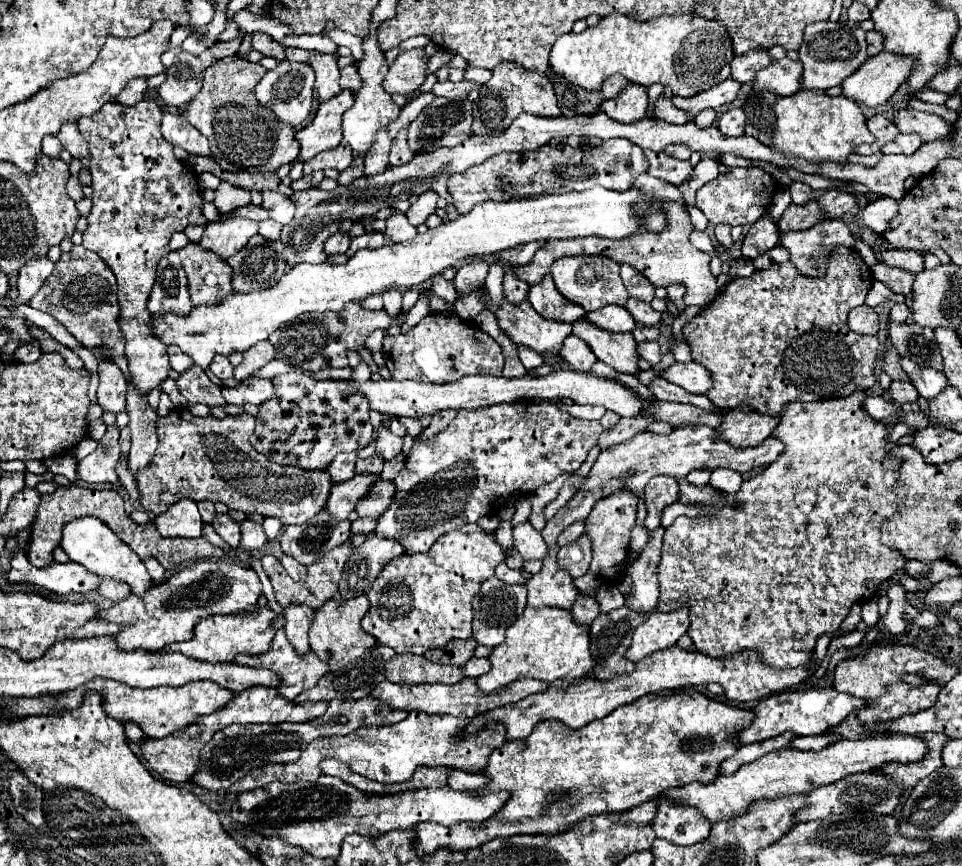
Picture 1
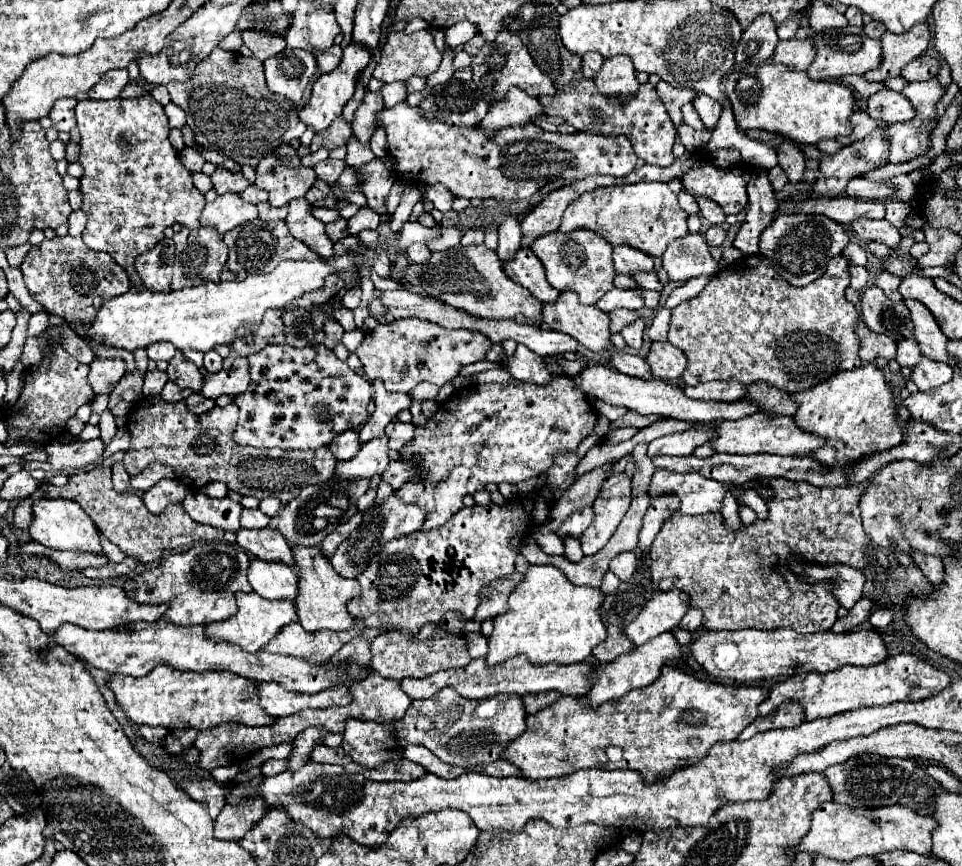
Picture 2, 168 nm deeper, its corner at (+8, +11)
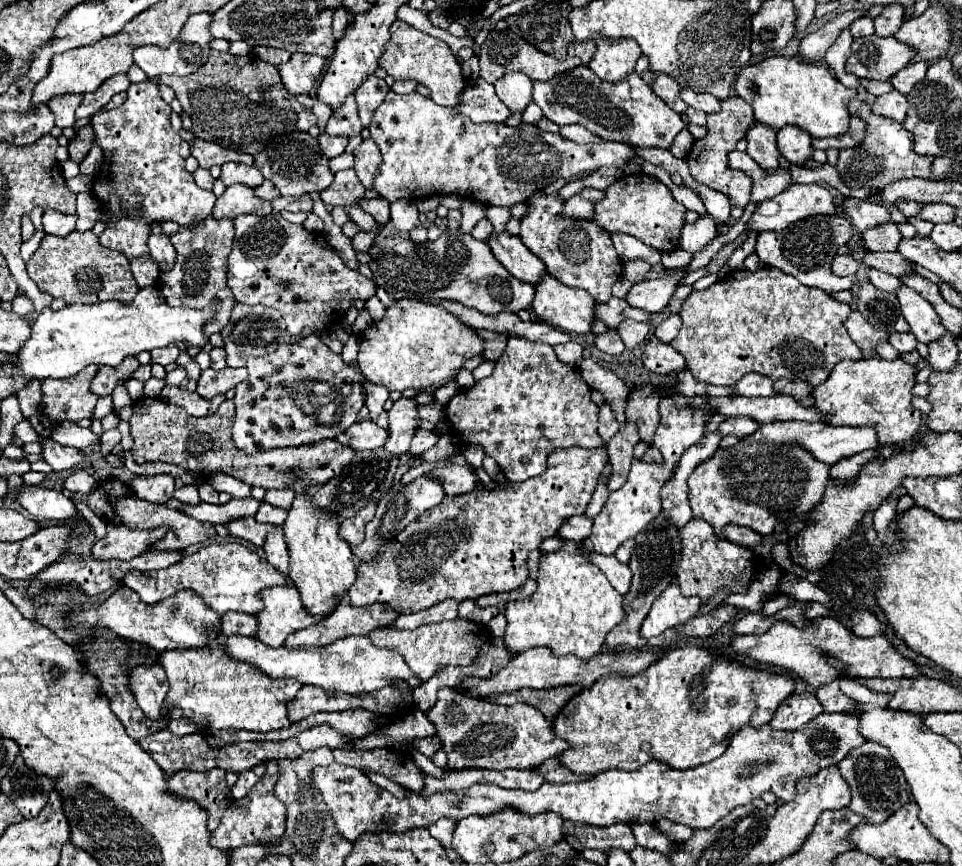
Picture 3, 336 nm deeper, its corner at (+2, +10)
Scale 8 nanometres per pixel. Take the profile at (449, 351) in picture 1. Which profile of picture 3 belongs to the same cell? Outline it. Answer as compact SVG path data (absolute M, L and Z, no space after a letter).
M398 300L386 310L386 316L380 322L374 322L362 334L358 370L368 382L384 386L390 392L404 392L408 388L424 390L446 382L466 360L480 356L482 350L484 340L440 306L420 300Z

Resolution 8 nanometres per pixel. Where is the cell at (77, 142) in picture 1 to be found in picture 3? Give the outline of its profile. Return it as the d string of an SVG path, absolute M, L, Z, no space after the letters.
M70 94L70 96L58 96L58 98L52 98L48 102L50 110L54 112L56 116L56 126L60 128L68 128L68 126L74 126L76 122L76 108L80 106L82 102L82 96L80 94Z

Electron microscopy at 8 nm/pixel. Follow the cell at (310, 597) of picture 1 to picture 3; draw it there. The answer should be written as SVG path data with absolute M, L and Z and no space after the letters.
M370 504L366 508L362 508L354 518L348 518L340 524L340 538L344 538L350 546L356 546L358 542L362 542L364 538L364 526L366 522L374 516L374 510L376 510L376 504Z

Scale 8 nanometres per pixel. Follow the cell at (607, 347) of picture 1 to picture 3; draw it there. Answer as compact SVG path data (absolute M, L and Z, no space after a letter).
M546 274L536 288L536 298L532 302L532 310L542 322L548 322L554 328L566 330L568 334L590 334L594 320L596 320L596 302L594 298L582 288L570 288L558 282L554 276Z

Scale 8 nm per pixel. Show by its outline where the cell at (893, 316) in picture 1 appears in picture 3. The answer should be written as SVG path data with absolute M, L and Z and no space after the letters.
M874 268L868 272L868 278L876 288L880 288L884 292L892 292L892 294L902 286L900 278L892 276L892 274L886 274L886 272L880 272L880 270L874 270Z

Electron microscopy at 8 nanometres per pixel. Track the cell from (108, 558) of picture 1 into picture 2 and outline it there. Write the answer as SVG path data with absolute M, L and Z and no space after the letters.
M36 499L32 503L30 535L32 535L34 541L38 541L40 545L50 547L50 549L58 549L58 551L84 549L84 551L92 551L92 553L102 553L98 529L94 525L94 521L86 515L86 511L76 501L68 501L68 499Z

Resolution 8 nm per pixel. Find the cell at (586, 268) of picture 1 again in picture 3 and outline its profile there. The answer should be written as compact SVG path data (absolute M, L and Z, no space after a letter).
M556 194L534 196L526 216L520 220L520 238L548 268L548 272L566 286L584 288L592 294L598 304L612 298L612 284L622 276L622 260L618 258L612 238L606 230L596 226L592 220L570 222L560 218L562 202Z

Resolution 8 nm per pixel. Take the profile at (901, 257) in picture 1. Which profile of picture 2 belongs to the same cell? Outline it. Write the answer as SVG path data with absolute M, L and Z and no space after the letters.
M860 217L860 221L854 221L850 227L860 239L880 241L880 243L886 243L888 247L900 245L900 239L902 239L900 231L894 225L890 225L886 219L874 221L874 219L868 219L868 217Z

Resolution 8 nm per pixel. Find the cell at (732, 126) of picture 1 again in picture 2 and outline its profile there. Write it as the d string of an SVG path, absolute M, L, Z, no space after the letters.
M698 95L698 97L694 97L692 105L694 105L694 109L698 111L700 119L704 121L704 125L706 125L708 129L712 129L712 127L718 123L718 117L720 117L720 113L722 113L722 105L720 105L718 101L714 101L714 99L708 97L708 95Z

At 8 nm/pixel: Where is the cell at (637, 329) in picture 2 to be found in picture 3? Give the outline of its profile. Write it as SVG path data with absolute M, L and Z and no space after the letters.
M624 320L620 326L618 326L618 334L622 338L622 342L626 344L628 350L634 350L638 348L646 336L650 332L650 324L648 322L636 322L636 320Z

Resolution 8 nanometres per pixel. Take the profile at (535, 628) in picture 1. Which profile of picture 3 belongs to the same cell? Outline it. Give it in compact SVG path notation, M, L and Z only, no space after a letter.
M564 540L564 546L558 552L552 554L542 554L540 558L540 572L538 572L538 590L522 600L522 602L508 602L506 604L506 632L504 632L504 644L512 654L518 654L522 650L528 650L532 646L546 646L552 650L554 656L566 656L574 654L582 660L592 658L598 654L604 646L604 638L608 632L624 618L624 608L622 608L622 594L618 594L608 578L592 566L584 556L582 556L584 544L574 544Z

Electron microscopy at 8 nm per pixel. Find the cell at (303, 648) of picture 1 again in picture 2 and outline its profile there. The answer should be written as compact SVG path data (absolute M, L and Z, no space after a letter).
M252 559L248 567L248 581L254 587L260 587L260 597L264 599L290 599L298 595L298 577L296 571L288 565L276 561Z

